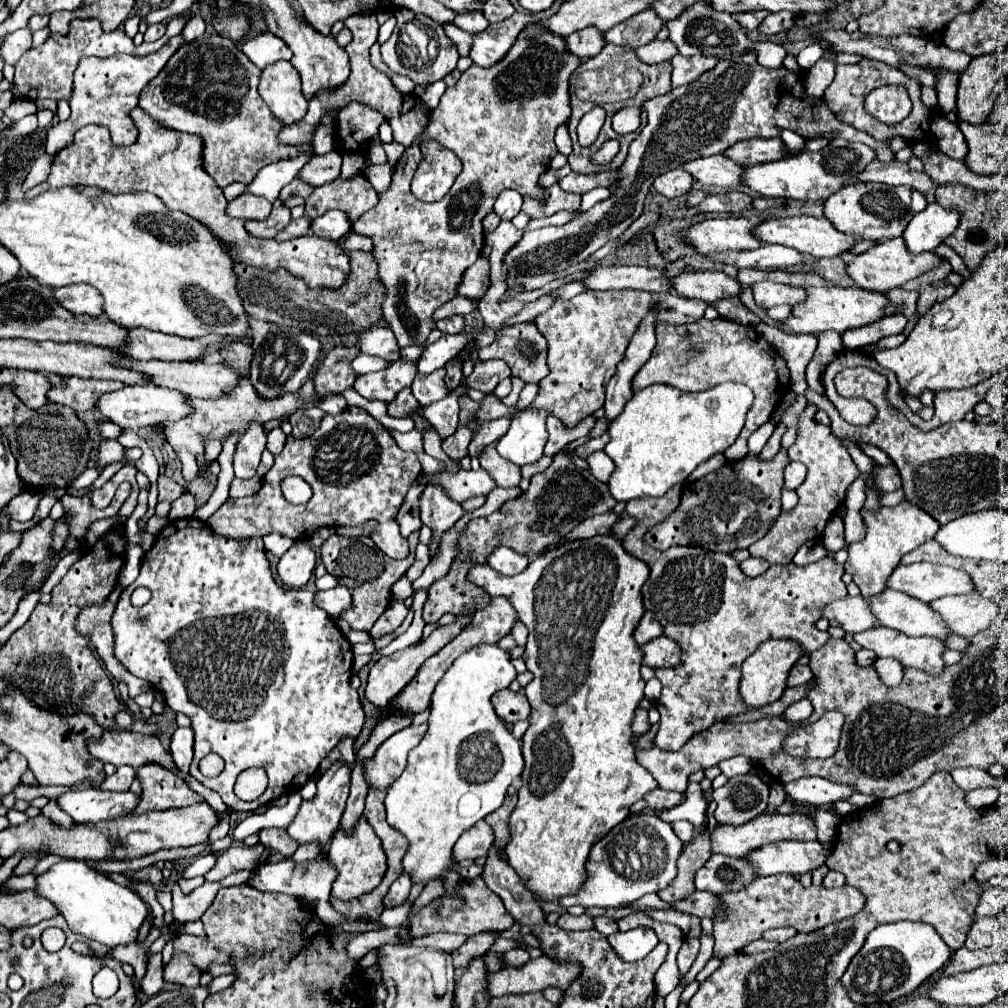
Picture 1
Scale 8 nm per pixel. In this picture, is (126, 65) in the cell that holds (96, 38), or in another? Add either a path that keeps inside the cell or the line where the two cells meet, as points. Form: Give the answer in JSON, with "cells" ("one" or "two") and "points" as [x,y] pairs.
{"cells":"two","points":[[75,72],[79,61],[83,57],[95,56],[106,59],[117,53],[126,53],[127,55],[140,57],[158,51],[161,47]]}

